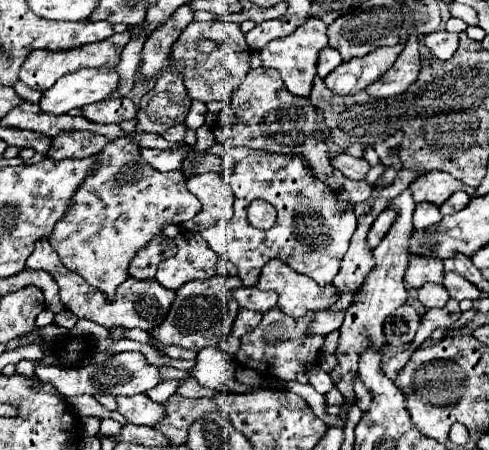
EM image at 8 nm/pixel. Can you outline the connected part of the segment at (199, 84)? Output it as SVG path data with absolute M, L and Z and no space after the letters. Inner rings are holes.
M222 20L190 22L188 28L180 34L178 42L174 44L170 58L182 58L184 86L190 98L200 100L200 102L230 100L230 96L238 90L240 82L250 70L250 48L246 44L244 34L240 32L240 26L232 22L222 22ZM202 40L212 40L218 44L218 48L210 54L204 54L198 48L198 42Z

